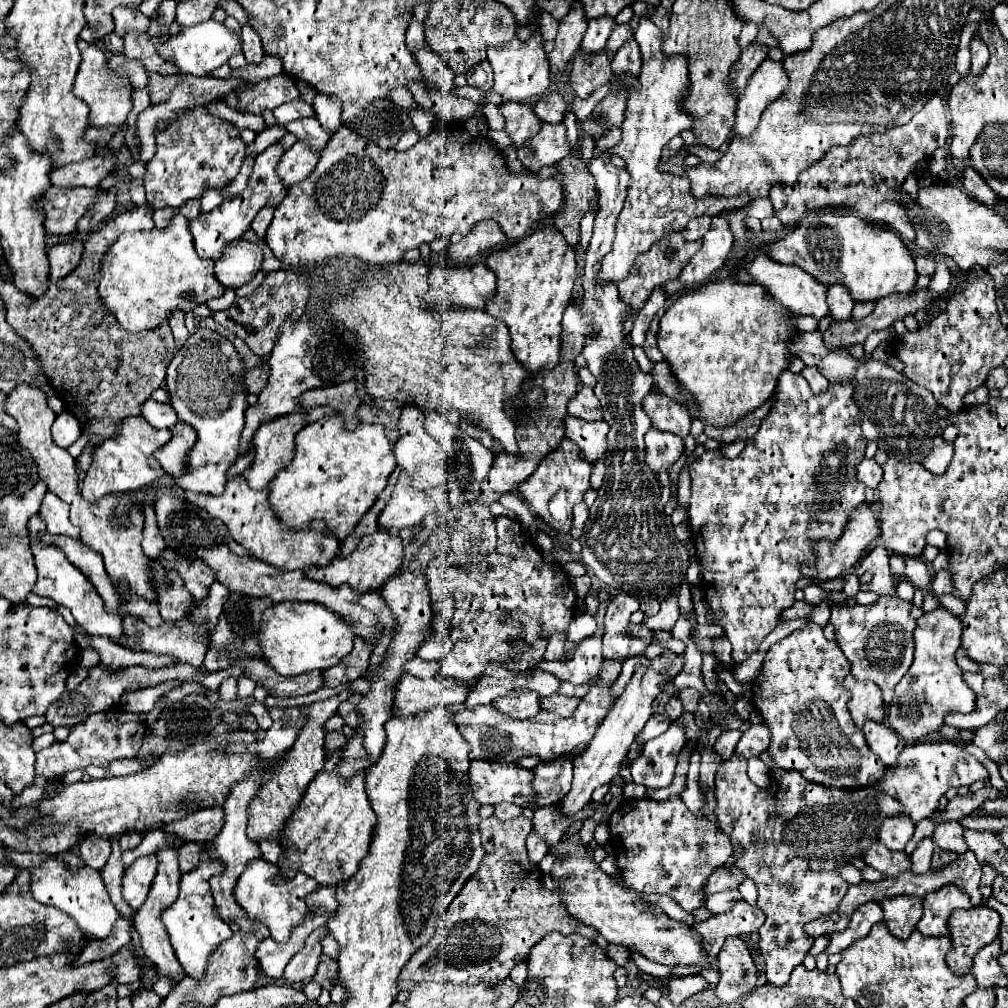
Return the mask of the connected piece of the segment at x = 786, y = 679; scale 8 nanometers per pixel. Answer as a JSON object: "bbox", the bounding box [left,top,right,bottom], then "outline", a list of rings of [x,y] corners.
{"bbox":[752,623,884,787],"outline":[[[808,623],[804,629],[790,633],[766,651],[762,671],[754,681],[752,701],[764,721],[770,725],[772,743],[768,747],[768,755],[778,767],[796,769],[804,775],[804,779],[832,787],[864,787],[866,783],[874,783],[880,779],[880,775],[884,775],[884,763],[880,763],[880,759],[868,751],[862,729],[856,729],[848,715],[848,691],[842,687],[842,681],[848,673],[850,663],[840,651],[838,643],[828,641],[822,633],[822,627],[816,623]]]}

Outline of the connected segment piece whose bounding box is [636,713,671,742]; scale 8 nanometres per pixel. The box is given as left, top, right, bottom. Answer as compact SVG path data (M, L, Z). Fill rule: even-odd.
M665 713L653 715L652 717L653 718L650 718L643 729L636 735L636 739L640 742L646 742L649 739L660 736L670 725L671 721Z

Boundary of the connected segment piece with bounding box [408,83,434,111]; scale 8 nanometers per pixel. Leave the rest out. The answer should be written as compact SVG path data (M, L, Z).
M412 83L412 87L408 87L410 91L412 91L412 95L414 95L414 99L424 107L424 109L430 109L432 111L432 107L434 107L434 101L432 101L432 97L430 97L430 93L426 93L426 89L424 87L420 87L420 83Z

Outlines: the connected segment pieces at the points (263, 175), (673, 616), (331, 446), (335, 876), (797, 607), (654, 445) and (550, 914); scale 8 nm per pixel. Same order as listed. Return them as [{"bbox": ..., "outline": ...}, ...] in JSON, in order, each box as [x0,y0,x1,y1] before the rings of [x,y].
[{"bbox":[188,143,286,259],"outline":[[[272,143],[266,151],[262,151],[254,159],[254,167],[252,167],[252,173],[248,177],[248,185],[246,185],[242,195],[238,195],[238,197],[234,197],[230,201],[224,201],[220,207],[212,209],[208,213],[200,213],[196,219],[192,219],[188,223],[188,229],[190,229],[192,237],[194,237],[196,253],[200,257],[218,259],[226,245],[230,245],[232,241],[238,241],[250,229],[252,219],[256,217],[256,213],[262,207],[276,207],[284,199],[286,187],[284,187],[282,179],[276,173],[276,167],[278,167],[278,161],[280,161],[282,153],[284,153],[284,147],[280,143]]]},{"bbox":[644,595,680,631],"outline":[[[668,595],[664,601],[662,601],[662,607],[658,611],[658,615],[654,617],[644,617],[644,625],[652,631],[656,629],[662,629],[662,631],[670,631],[676,623],[680,615],[680,607],[678,607],[678,595]]]},{"bbox":[270,415,396,539],"outline":[[[340,415],[324,417],[316,423],[310,423],[306,429],[300,429],[294,437],[294,459],[290,461],[276,479],[270,483],[270,503],[276,515],[288,529],[306,529],[312,519],[322,519],[326,527],[344,539],[352,533],[352,527],[362,519],[362,515],[374,505],[376,497],[384,491],[390,473],[396,469],[396,459],[392,451],[392,441],[386,437],[386,429],[376,423],[360,423],[356,429],[346,429]]]},{"bbox":[278,769,376,883],"outline":[[[322,769],[306,789],[300,807],[294,811],[294,815],[288,821],[288,841],[292,841],[292,849],[284,847],[284,857],[278,861],[278,867],[282,875],[296,875],[296,871],[306,873],[308,877],[316,879],[318,883],[335,883],[350,879],[358,871],[358,863],[368,853],[372,833],[376,827],[376,813],[370,807],[368,795],[364,791],[364,771],[358,771],[352,779],[342,779],[342,775],[334,769],[326,771]]]},{"bbox":[784,601,814,619],"outline":[[[796,601],[788,611],[784,611],[784,619],[796,619],[796,617],[808,617],[814,611],[814,603],[806,603],[806,601]]]},{"bbox":[644,429,684,473],"outline":[[[650,429],[648,435],[644,437],[646,441],[646,465],[658,473],[658,471],[668,471],[682,455],[684,451],[684,441],[678,435]]]},{"bbox":[400,815,594,985],"outline":[[[524,815],[500,821],[496,817],[482,819],[478,825],[478,833],[482,837],[482,845],[486,849],[480,869],[464,883],[462,891],[454,897],[452,905],[444,915],[438,931],[432,937],[432,943],[420,947],[416,955],[404,965],[404,973],[400,975],[402,981],[450,981],[456,985],[474,985],[474,983],[488,983],[494,985],[508,977],[508,973],[518,965],[528,961],[530,949],[544,939],[544,935],[558,931],[562,935],[570,935],[570,931],[578,931],[584,937],[594,937],[594,929],[586,927],[578,919],[574,919],[562,903],[562,891],[550,891],[542,883],[542,873],[536,863],[528,859],[526,853],[526,837],[532,831],[532,821]]]}]

